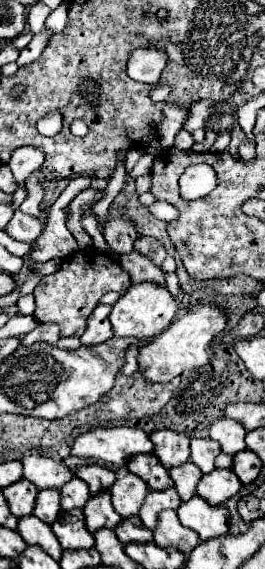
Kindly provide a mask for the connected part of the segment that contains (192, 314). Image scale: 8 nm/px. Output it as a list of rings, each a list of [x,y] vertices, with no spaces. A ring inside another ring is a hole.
[[[196,303],[182,317],[178,317],[162,335],[146,345],[140,345],[138,365],[144,377],[152,383],[172,381],[186,369],[202,367],[210,361],[210,341],[226,327],[226,313],[216,303]]]

